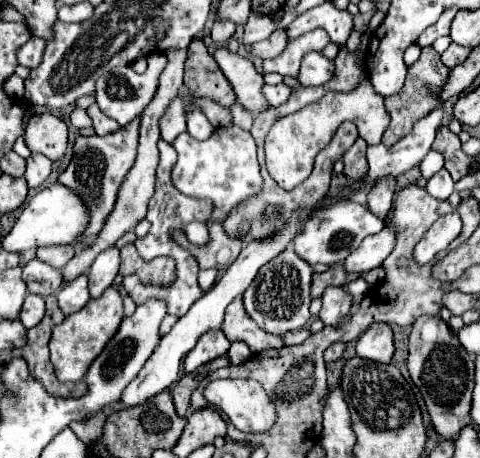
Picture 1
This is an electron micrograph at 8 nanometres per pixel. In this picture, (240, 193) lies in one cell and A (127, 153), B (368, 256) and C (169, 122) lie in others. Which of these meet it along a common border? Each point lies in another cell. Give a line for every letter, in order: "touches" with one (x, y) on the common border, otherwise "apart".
A: apart
B: apart
C: touches (178, 135)

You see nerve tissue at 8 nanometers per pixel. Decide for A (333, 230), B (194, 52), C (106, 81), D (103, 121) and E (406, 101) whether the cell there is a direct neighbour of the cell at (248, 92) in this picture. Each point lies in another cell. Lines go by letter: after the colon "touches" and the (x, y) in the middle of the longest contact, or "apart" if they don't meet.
A: apart
B: touches (225, 77)
C: apart
D: apart
E: apart

